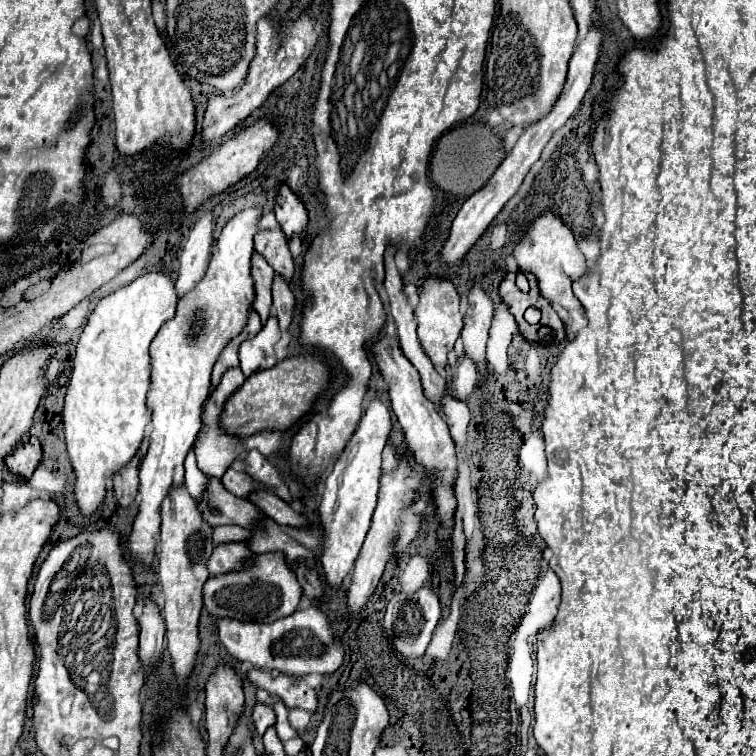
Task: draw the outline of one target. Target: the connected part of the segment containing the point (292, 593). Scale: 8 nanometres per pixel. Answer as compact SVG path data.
M282 552L256 556L256 568L244 568L232 576L216 576L204 584L204 606L218 618L234 618L240 622L274 622L290 616L302 598L302 586Z

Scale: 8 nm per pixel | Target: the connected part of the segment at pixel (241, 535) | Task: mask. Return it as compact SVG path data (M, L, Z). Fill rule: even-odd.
M216 526L212 538L214 538L214 544L248 542L252 538L252 532L244 530L244 528L236 528L236 526Z

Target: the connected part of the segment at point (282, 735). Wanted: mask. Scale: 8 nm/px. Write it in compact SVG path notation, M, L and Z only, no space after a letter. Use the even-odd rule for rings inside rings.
M278 720L276 730L278 730L278 738L280 738L282 742L286 742L286 740L290 740L290 738L296 738L296 736L298 736L298 734L296 734L296 730L292 730L292 726L288 724L288 720Z

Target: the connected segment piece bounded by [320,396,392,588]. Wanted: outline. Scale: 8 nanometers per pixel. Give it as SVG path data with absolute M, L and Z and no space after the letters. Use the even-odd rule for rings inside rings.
M374 396L368 404L358 428L354 430L352 438L346 442L342 454L332 466L330 476L324 482L322 502L320 502L320 518L324 526L324 546L320 556L320 566L326 582L332 588L338 588L342 580L350 574L354 560L364 544L366 532L370 528L372 512L376 508L376 494L378 494L378 480L380 480L380 454L388 440L392 426L390 426L390 410L386 404Z

